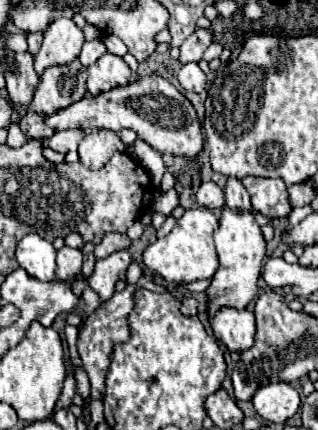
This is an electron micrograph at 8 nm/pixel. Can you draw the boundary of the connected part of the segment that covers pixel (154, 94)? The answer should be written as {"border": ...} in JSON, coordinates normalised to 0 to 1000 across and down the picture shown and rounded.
{"border":[[[491,172],[440,181],[421,195],[358,205],[346,214],[321,214],[308,223],[277,219],[258,233],[214,247],[208,256],[189,256],[170,270],[151,270],[145,284],[170,302],[258,298],[270,307],[289,307],[289,302],[327,298],[327,302],[365,307],[377,298],[409,298],[434,312],[434,321],[465,330],[491,353],[535,358],[535,363],[623,367],[642,344],[635,302],[629,302],[629,284],[623,284],[610,247],[528,186]]]}

